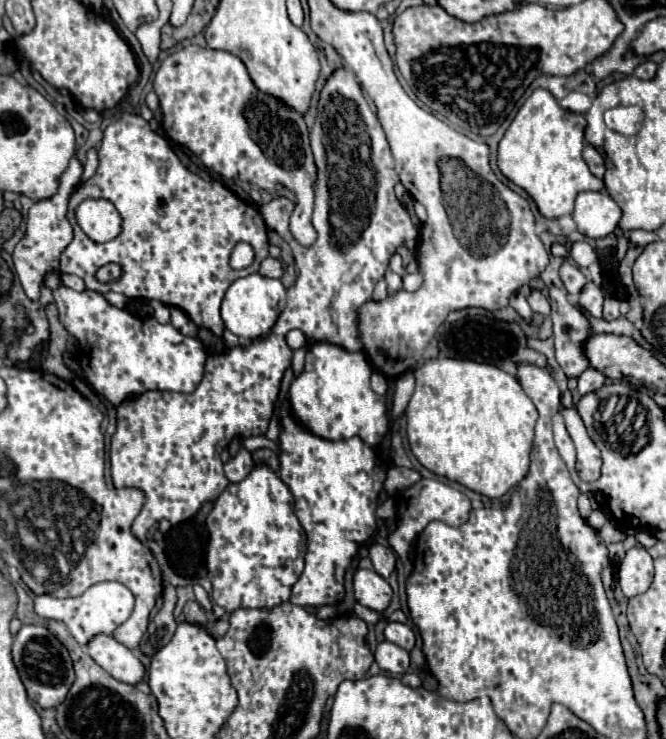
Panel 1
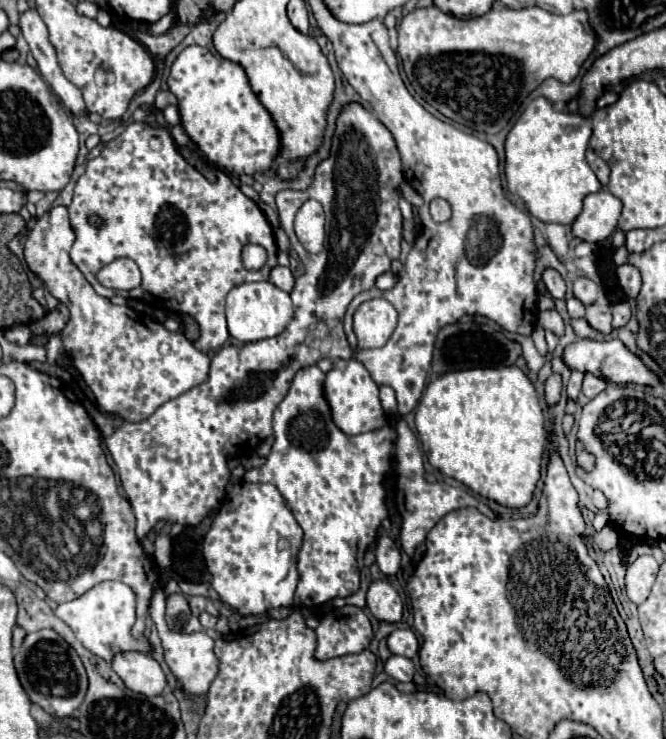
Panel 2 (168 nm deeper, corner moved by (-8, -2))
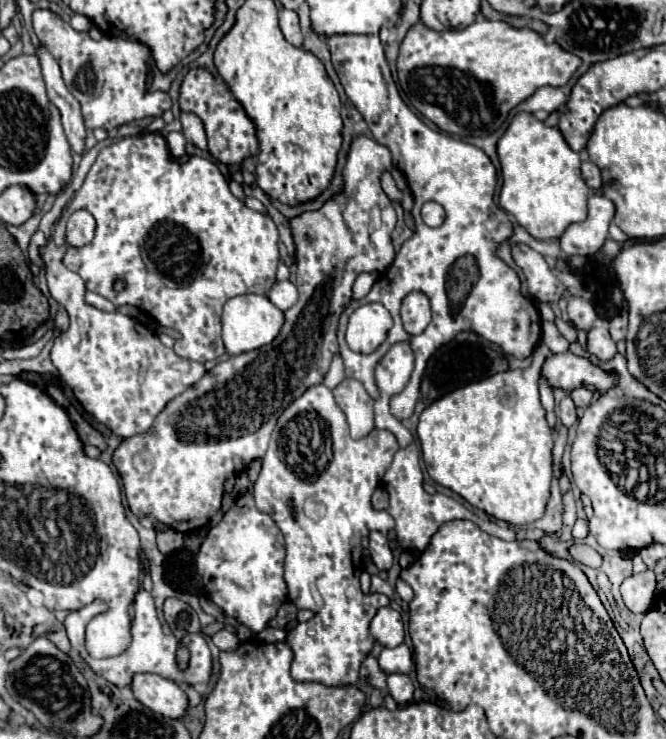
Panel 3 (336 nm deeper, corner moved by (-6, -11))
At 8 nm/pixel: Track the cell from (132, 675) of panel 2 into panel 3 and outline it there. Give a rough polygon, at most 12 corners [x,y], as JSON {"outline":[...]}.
{"outline":[[141,673],[133,697],[169,719],[183,719],[185,691],[159,675]]}

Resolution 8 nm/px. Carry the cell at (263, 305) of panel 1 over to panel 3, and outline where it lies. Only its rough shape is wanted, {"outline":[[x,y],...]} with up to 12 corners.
{"outline":[[265,295],[225,303],[225,351],[239,355],[271,343],[283,311]]}

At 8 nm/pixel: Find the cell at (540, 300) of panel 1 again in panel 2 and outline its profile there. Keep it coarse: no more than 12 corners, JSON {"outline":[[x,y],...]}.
{"outline":[[545,310],[539,314],[539,324],[553,330],[557,336],[565,328],[557,310]]}

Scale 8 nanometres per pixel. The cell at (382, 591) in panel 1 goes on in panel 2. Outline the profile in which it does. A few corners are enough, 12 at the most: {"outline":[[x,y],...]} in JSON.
{"outline":[[387,580],[371,582],[367,606],[377,620],[399,622],[403,602]]}

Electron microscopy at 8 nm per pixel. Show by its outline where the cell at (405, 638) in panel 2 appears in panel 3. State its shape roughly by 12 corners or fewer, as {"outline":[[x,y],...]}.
{"outline":[[407,645],[383,649],[383,673],[409,673],[413,657]]}

